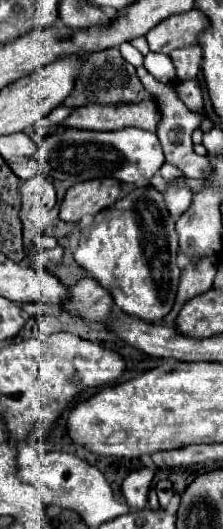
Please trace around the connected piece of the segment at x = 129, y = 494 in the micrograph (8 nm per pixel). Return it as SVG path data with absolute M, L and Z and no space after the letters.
M142 467L138 471L132 471L124 483L122 483L122 493L126 497L126 503L130 505L130 509L144 509L148 503L148 489L150 483L154 479L156 469L150 467Z

